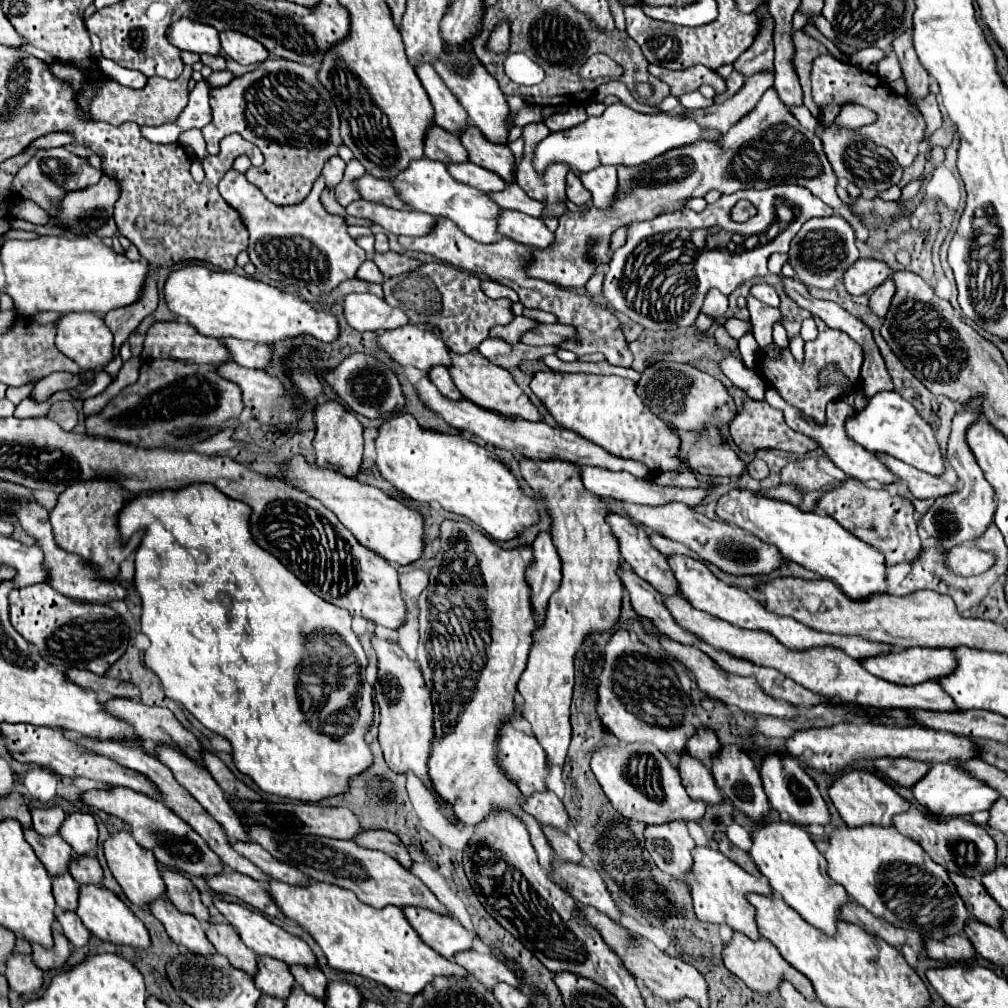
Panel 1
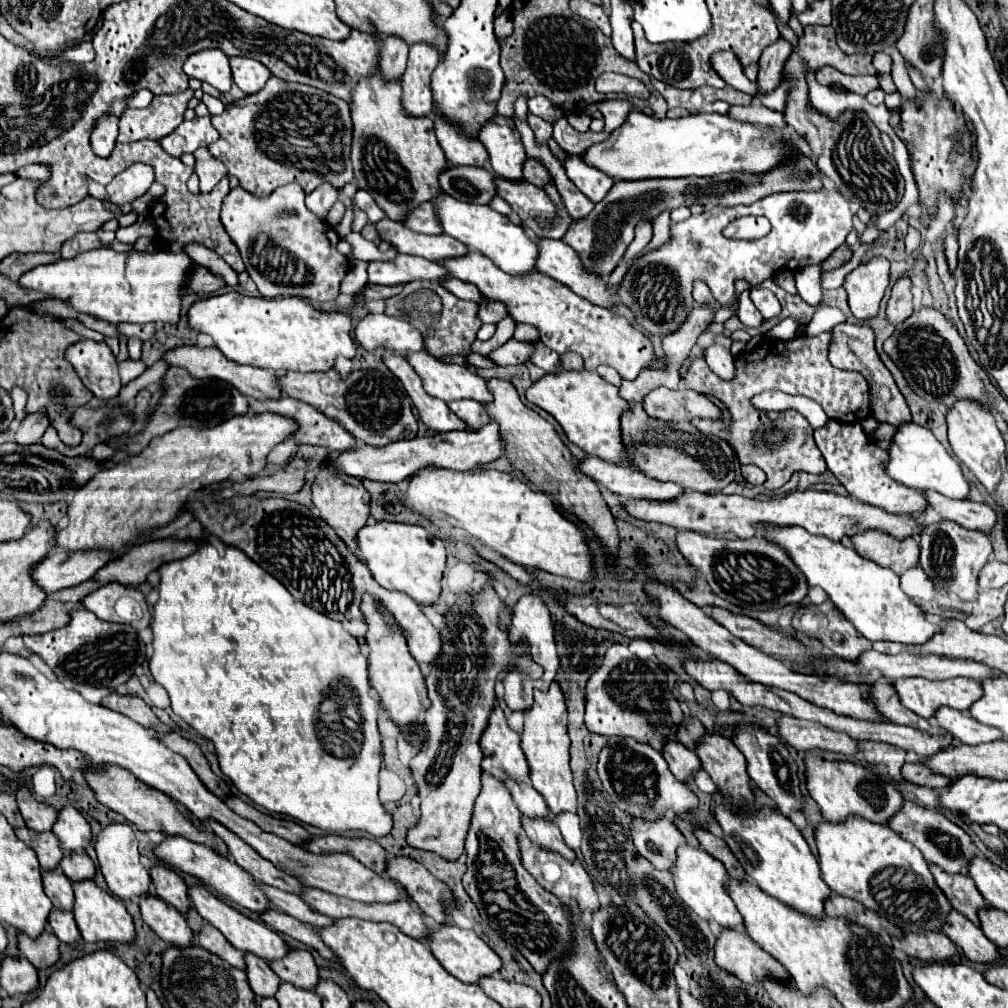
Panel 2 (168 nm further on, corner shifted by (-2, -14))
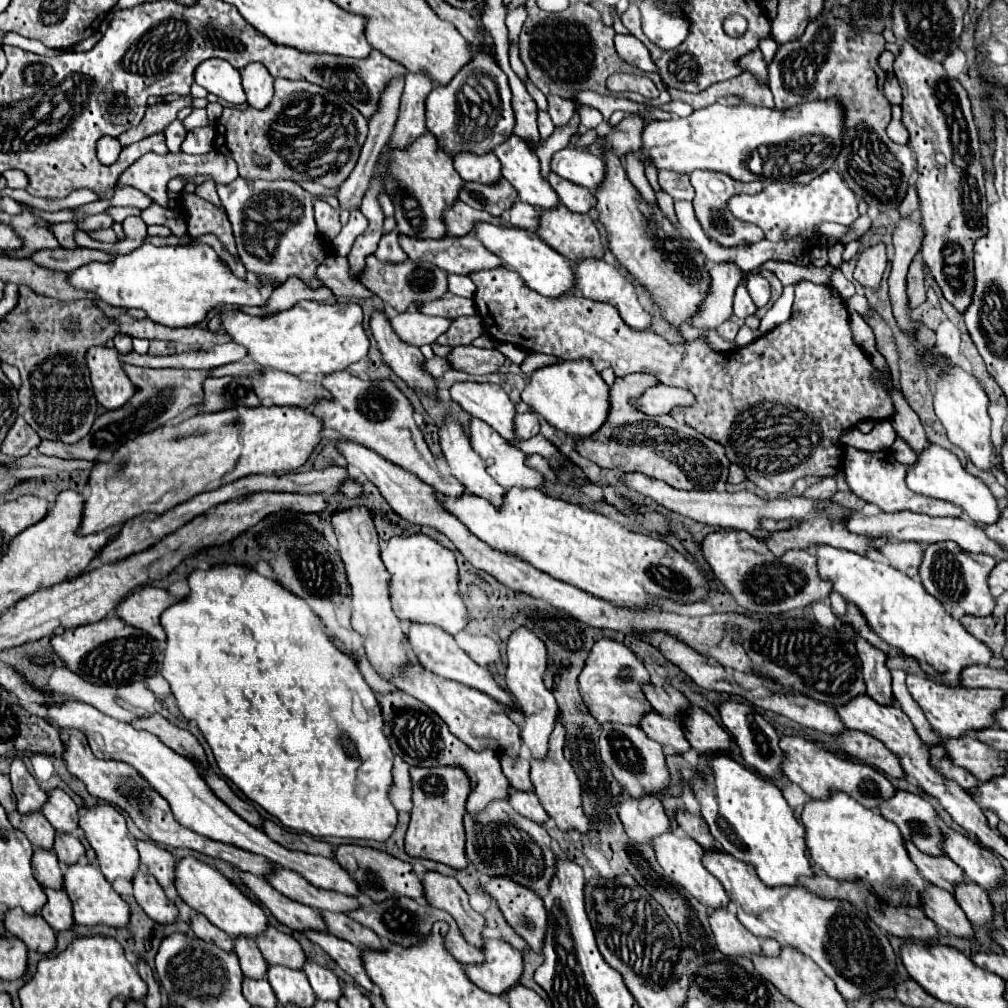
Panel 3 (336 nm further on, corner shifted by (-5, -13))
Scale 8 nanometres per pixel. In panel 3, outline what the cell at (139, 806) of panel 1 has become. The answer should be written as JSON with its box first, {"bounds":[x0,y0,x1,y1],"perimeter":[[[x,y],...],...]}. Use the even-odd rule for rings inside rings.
{"bounds":[237,870,325,930],"perimeter":[[[237,870],[241,882],[247,886],[247,890],[251,892],[253,900],[257,900],[261,906],[265,906],[281,924],[289,926],[291,930],[325,930],[321,914],[309,906],[301,906],[289,898],[285,898],[283,894],[279,894],[277,890],[273,890],[265,878],[261,876],[253,876],[253,874],[245,874],[241,870]]]}

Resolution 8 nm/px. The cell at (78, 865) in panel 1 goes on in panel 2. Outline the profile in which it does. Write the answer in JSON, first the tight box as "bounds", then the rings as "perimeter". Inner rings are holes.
{"bounds":[60,851,96,881],"perimeter":[[[74,851],[64,853],[64,857],[60,861],[60,869],[72,881],[94,879],[94,871],[96,871],[92,859],[86,853],[74,853]]]}

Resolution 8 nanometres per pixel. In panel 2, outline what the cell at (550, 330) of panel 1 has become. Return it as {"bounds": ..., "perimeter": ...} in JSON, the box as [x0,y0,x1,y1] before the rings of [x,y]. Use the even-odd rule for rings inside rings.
{"bounds":[488,339,534,367],"perimeter":[[[510,339],[508,343],[504,343],[502,347],[494,349],[488,359],[496,365],[502,365],[502,367],[508,367],[508,365],[520,365],[520,363],[526,363],[530,353],[532,353],[534,345],[532,343],[522,343],[522,341],[516,341],[516,339]]]}

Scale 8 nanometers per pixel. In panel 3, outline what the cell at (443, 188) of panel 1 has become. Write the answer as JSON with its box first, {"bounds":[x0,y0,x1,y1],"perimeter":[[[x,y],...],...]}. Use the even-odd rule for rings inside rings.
{"bounds":[471,222,573,296],"perimeter":[[[477,222],[471,230],[471,234],[493,254],[501,258],[501,262],[515,270],[533,290],[537,290],[543,296],[561,296],[565,292],[573,290],[573,266],[569,260],[565,260],[557,250],[547,246],[535,230],[517,230],[515,226],[497,226],[489,222]]]}

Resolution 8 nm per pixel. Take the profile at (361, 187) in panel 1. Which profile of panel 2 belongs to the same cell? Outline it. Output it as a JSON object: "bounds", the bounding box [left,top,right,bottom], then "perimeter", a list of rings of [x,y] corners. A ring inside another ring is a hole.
{"bounds":[404,203,442,235],"perimeter":[[[422,203],[422,207],[418,207],[418,211],[412,211],[404,225],[416,233],[426,233],[426,235],[440,235],[442,227],[440,221],[434,213],[434,203]]]}

